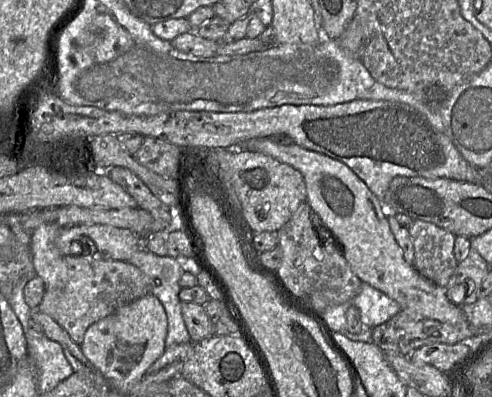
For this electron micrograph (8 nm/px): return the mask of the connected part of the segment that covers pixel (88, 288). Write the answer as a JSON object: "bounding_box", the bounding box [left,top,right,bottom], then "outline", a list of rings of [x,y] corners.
{"bounding_box":[37,256,152,345],"outline":[[[66,256],[63,260],[67,269],[64,288],[45,291],[37,309],[56,321],[79,345],[91,324],[108,316],[121,305],[151,293],[152,281],[128,261],[86,256]]]}

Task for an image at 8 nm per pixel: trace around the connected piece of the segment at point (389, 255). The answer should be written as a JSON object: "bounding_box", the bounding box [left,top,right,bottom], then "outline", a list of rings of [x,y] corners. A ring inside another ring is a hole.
{"bounding_box":[241,138,466,323],"outline":[[[255,138],[242,144],[241,148],[271,156],[302,174],[306,203],[336,238],[347,263],[363,283],[386,294],[406,313],[418,313],[443,323],[466,322],[465,312],[448,300],[445,288],[421,276],[405,261],[389,227],[384,205],[346,164],[303,148],[288,138]]]}

